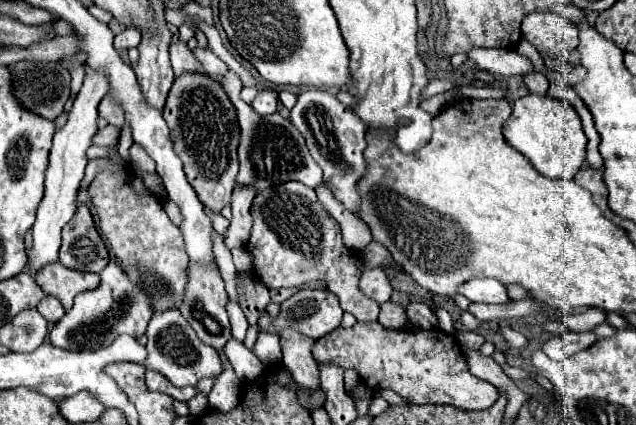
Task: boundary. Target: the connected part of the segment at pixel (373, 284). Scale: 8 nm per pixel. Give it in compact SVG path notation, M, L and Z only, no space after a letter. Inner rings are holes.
M369 269L369 271L363 271L361 277L359 277L359 289L363 295L375 299L377 303L385 303L389 301L393 289L391 289L391 283L389 283L389 277L383 269Z

